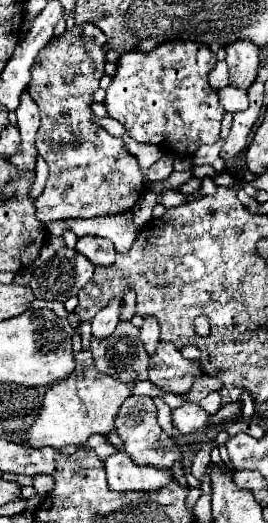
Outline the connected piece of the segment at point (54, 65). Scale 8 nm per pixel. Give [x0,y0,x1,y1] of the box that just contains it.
[30,23,144,225]

